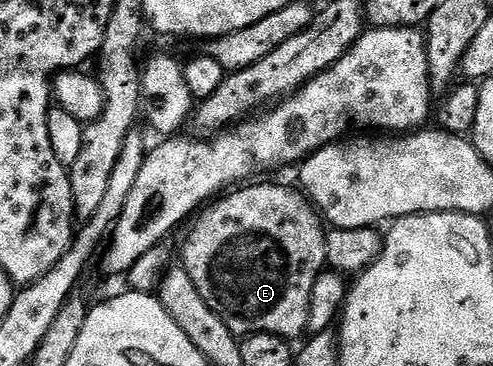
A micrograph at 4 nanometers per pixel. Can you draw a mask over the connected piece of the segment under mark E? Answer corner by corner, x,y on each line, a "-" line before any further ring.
252,185
217,197
191,223
192,231
184,242
182,267
193,280
199,296
232,334
277,334
279,338
295,340
308,330
310,292
314,292
314,280
326,269
326,226
316,207
299,189

